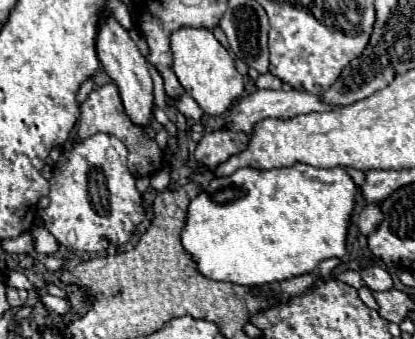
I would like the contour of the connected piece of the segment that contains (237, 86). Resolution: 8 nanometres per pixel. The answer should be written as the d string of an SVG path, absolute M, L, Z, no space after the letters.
M183 26L171 34L171 52L173 52L173 72L179 78L185 92L213 116L225 114L229 106L243 94L243 78L235 70L235 60L231 54L217 42L217 38L207 28Z

